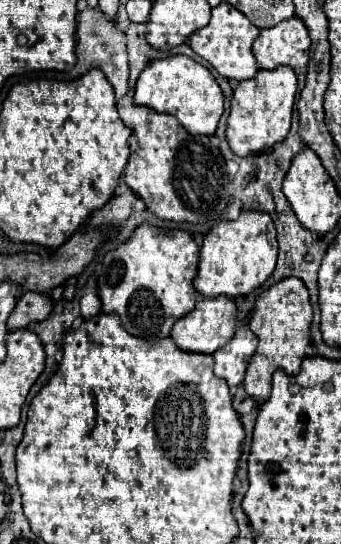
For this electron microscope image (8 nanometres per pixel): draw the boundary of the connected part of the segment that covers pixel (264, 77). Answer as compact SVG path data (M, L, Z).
M279 67L275 71L259 71L253 79L241 81L231 99L231 113L227 119L227 141L235 155L257 155L275 143L283 141L291 127L293 103L297 93L297 75L291 67Z

